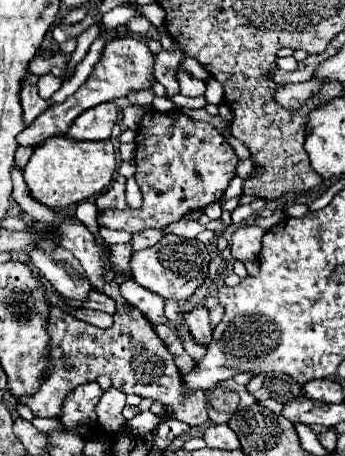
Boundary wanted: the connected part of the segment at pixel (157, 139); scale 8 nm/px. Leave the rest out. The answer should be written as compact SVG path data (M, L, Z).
M147 112L143 122L137 128L135 136L135 178L143 194L143 206L137 209L107 209L97 216L99 226L111 230L125 230L125 232L143 232L145 228L163 230L171 222L181 220L191 210L201 210L213 202L219 202L225 194L229 182L237 176L237 154L229 146L229 142L207 122L193 122L183 114L161 114L161 112Z

